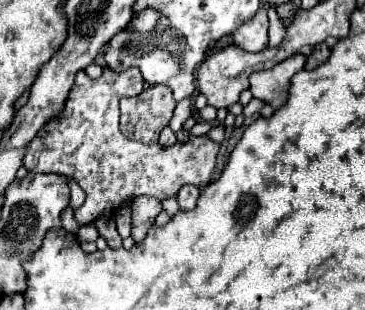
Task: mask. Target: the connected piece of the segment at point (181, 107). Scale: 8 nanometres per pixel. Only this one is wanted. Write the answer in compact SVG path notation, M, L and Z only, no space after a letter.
M188 97L188 99L184 99L184 101L180 101L178 105L176 105L176 109L174 109L174 115L172 115L172 121L170 121L170 127L172 127L172 131L176 133L176 131L180 131L182 129L182 125L184 125L184 121L192 115L192 105L194 105L194 101Z

